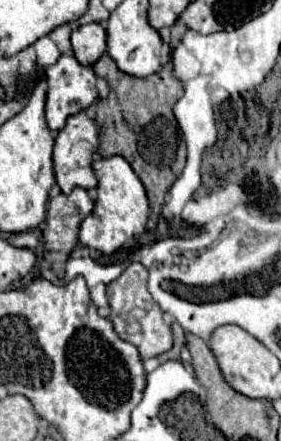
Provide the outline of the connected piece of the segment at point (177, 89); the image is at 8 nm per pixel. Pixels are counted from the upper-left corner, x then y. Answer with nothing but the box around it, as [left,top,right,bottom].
[92,54,186,214]

